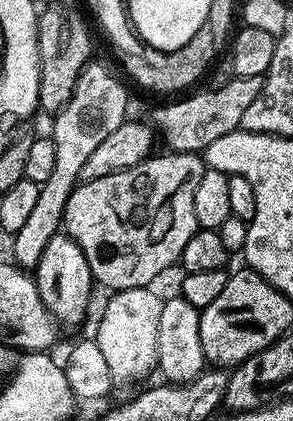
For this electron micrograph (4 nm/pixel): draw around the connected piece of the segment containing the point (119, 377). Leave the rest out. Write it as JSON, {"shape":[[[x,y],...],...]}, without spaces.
{"shape":[[[141,286],[111,293],[109,297],[102,310],[102,319],[98,322],[96,334],[100,352],[105,357],[108,369],[112,372],[112,380],[116,384],[138,382],[150,373],[154,374],[158,365],[157,332],[163,295],[158,295],[150,286]]]}

